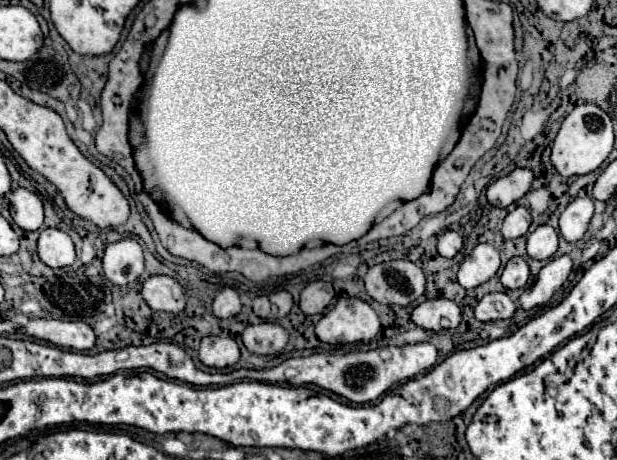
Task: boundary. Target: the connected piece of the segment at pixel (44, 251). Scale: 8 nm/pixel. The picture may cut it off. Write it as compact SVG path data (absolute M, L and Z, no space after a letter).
M44 229L38 237L38 257L52 269L68 267L74 263L74 243L60 229Z

